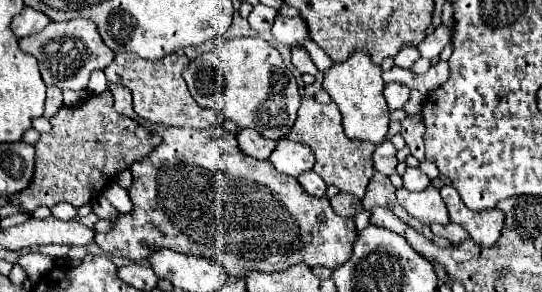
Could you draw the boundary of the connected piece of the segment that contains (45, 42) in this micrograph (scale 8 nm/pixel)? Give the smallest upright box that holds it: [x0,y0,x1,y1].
[19,18,115,90]

